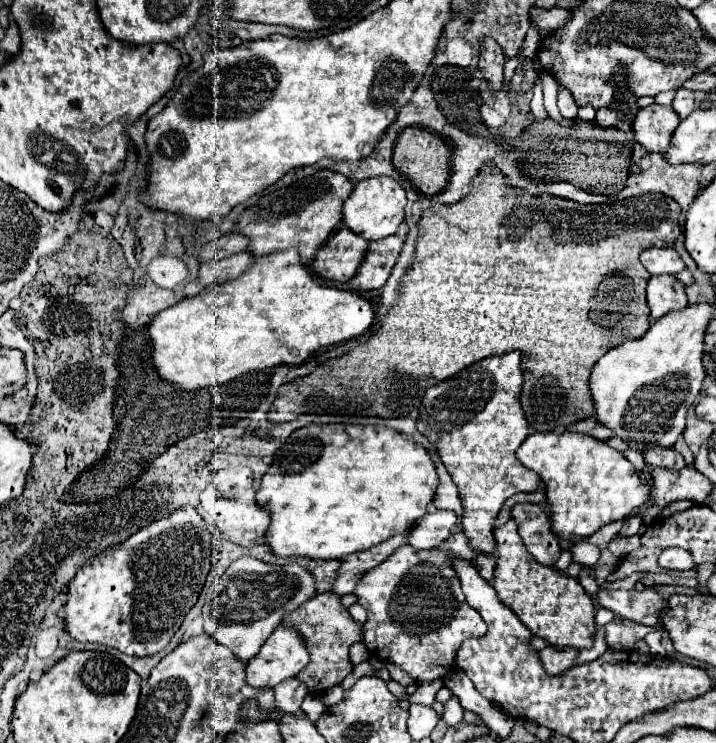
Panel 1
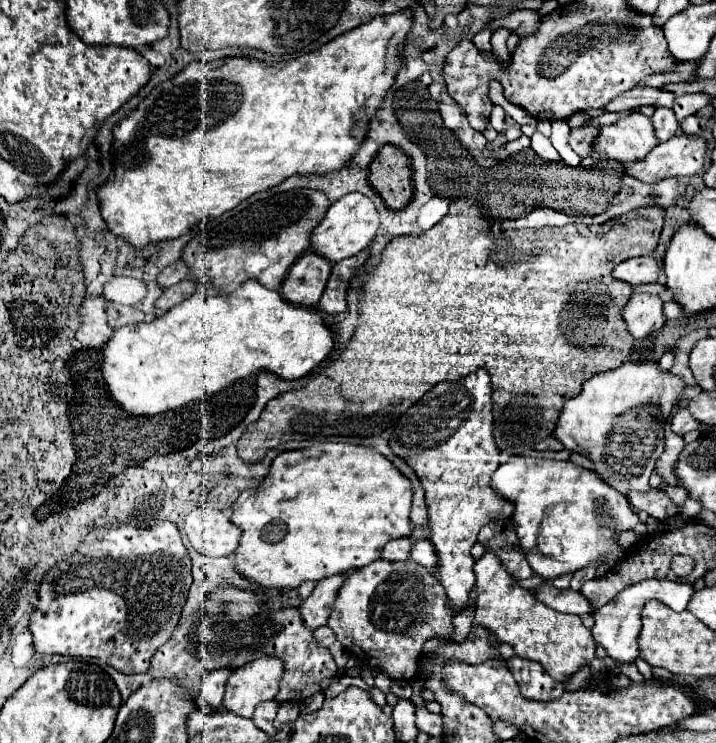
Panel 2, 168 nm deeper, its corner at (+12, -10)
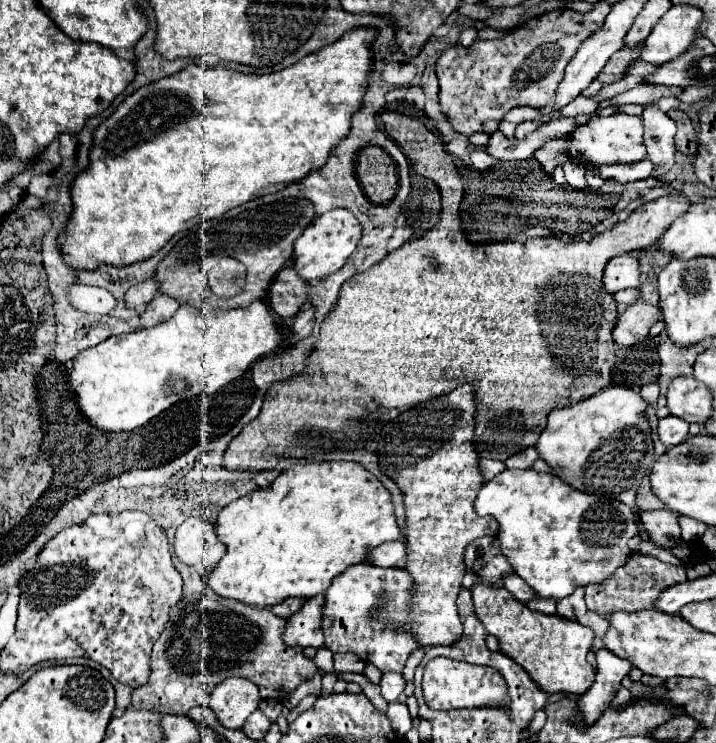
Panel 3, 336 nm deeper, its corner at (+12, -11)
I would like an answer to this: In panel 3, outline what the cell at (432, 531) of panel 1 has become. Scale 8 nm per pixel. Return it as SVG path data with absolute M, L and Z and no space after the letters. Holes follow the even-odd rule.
M384 542L372 550L372 556L368 556L368 562L372 562L374 566L390 568L390 566L402 564L404 558L406 558L406 546L402 542Z

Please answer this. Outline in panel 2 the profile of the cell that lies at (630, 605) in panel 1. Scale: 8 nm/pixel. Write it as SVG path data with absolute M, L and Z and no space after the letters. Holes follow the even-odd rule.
M550 581L538 585L536 589L532 589L536 599L540 599L540 603L544 601L546 607L554 609L554 611L560 611L560 613L574 613L574 615L592 615L594 613L594 607L584 599L582 593L576 593L572 589L566 589L566 591L560 591L556 589Z

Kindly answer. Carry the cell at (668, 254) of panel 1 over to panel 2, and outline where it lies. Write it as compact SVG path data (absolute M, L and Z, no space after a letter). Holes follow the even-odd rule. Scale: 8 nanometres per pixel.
M632 257L622 261L614 267L612 275L618 281L626 281L630 285L642 285L642 283L656 283L660 273L658 263L652 257Z

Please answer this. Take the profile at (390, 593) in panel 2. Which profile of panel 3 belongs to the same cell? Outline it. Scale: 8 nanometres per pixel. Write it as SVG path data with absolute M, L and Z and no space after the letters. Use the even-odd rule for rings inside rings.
M364 562L344 570L344 576L336 576L324 594L324 646L332 652L352 652L382 672L402 674L410 652L418 646L412 636L414 594L412 576L404 568L380 568Z

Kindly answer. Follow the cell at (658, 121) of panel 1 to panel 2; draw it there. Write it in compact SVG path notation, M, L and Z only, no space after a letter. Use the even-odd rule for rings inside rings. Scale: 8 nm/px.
M634 111L612 125L600 127L592 145L600 159L614 159L628 165L644 159L658 145L658 139L652 131L650 117Z

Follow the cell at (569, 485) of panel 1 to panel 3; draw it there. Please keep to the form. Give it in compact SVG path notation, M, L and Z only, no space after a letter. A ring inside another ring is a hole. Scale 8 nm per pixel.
M532 468L526 470L504 470L496 474L492 480L484 484L480 490L474 508L480 516L494 516L500 522L498 538L500 548L512 564L514 572L522 576L540 598L556 598L562 600L570 596L576 586L586 586L590 582L602 582L608 578L624 560L630 556L628 540L638 534L636 518L632 508L614 500L604 502L600 496L580 492L566 484L556 474L536 472Z

